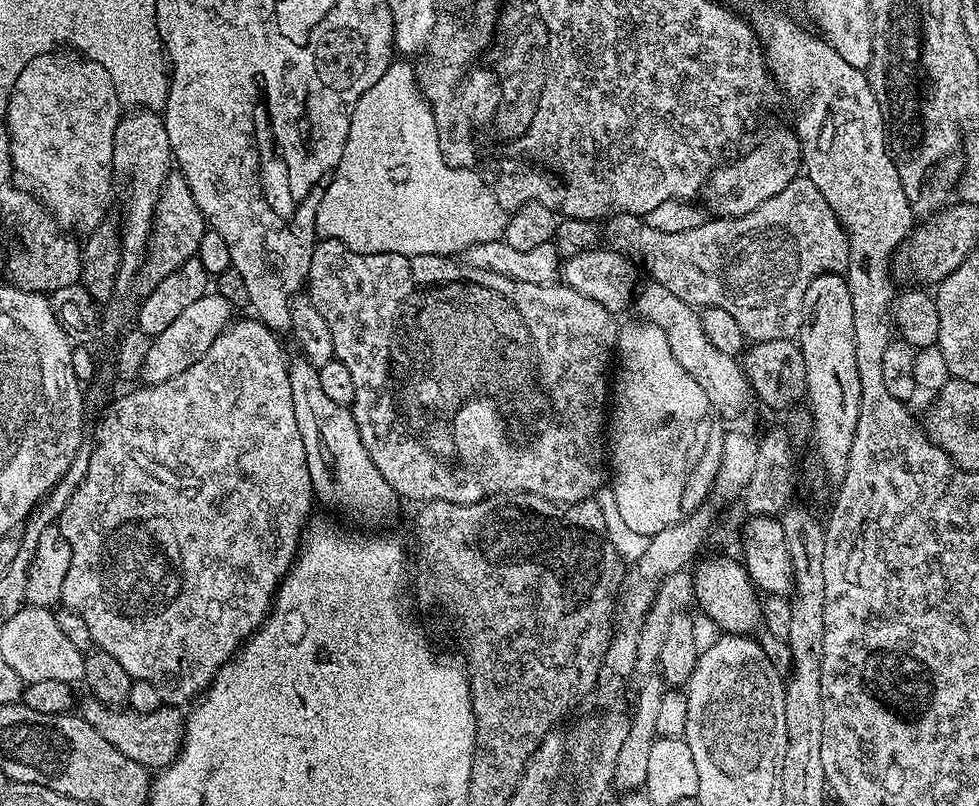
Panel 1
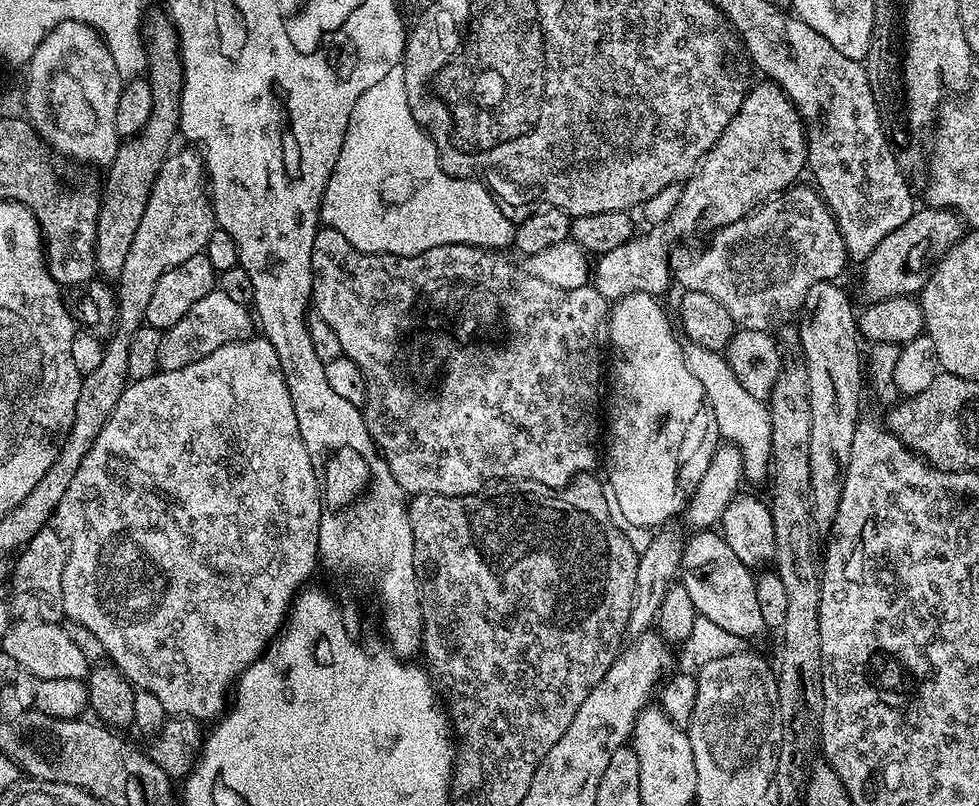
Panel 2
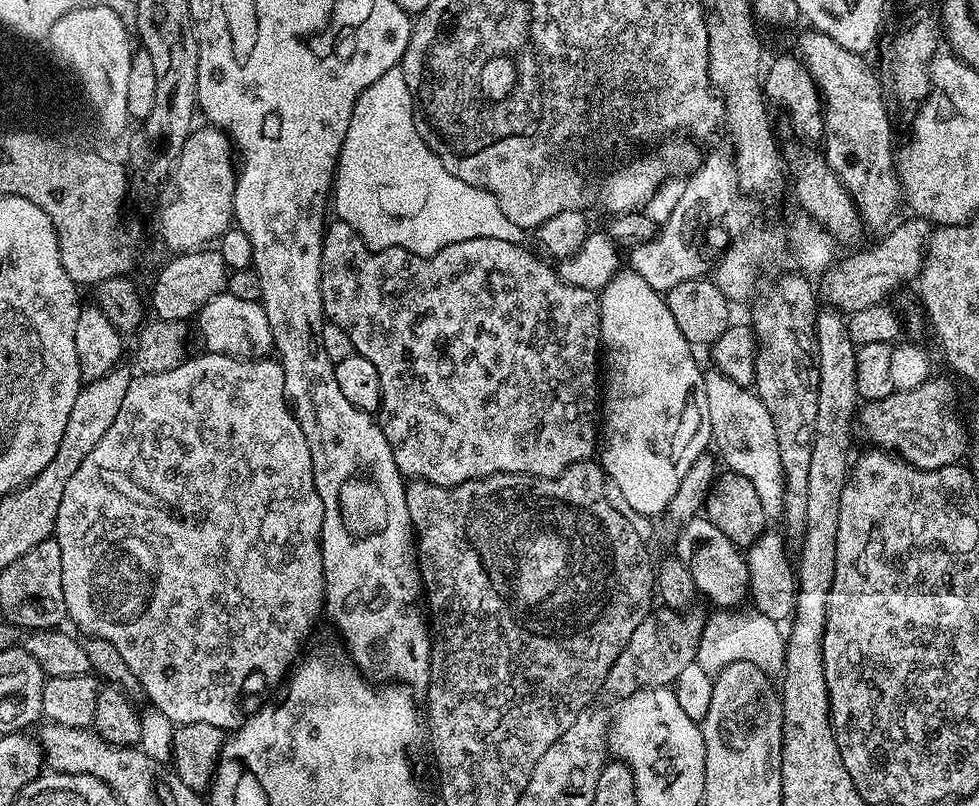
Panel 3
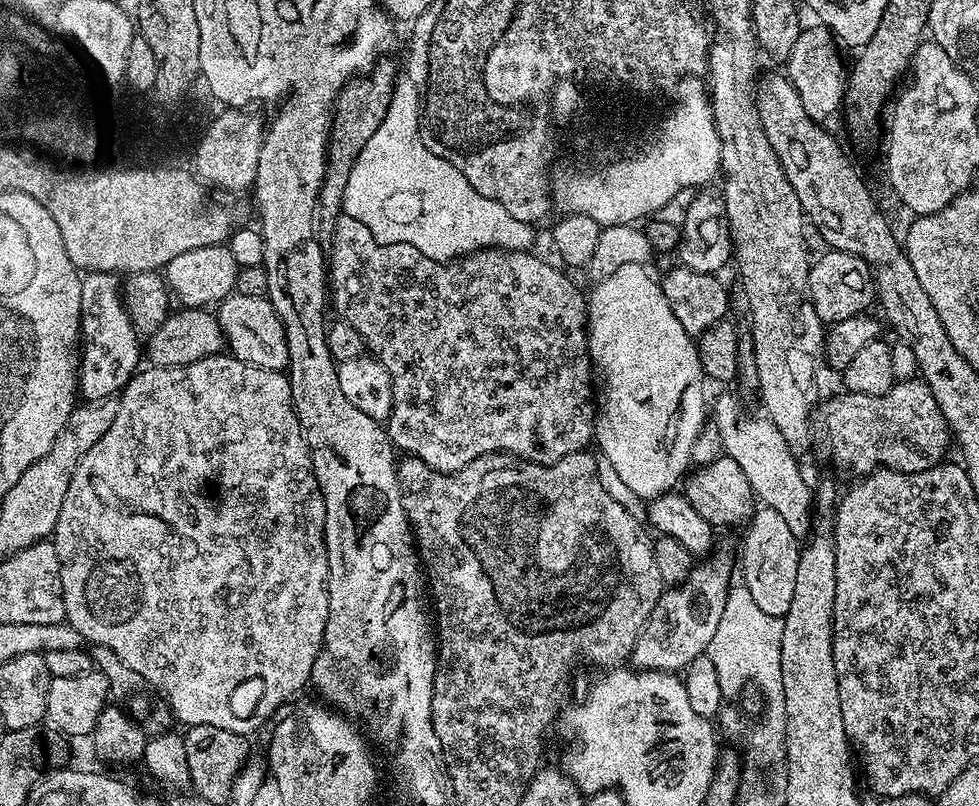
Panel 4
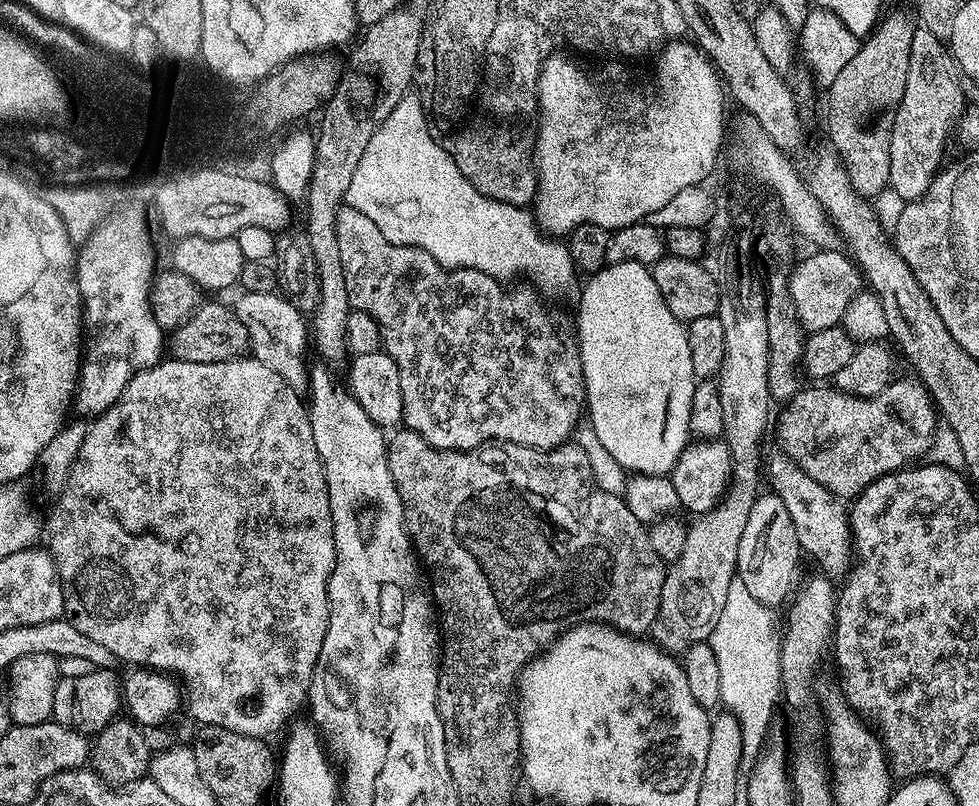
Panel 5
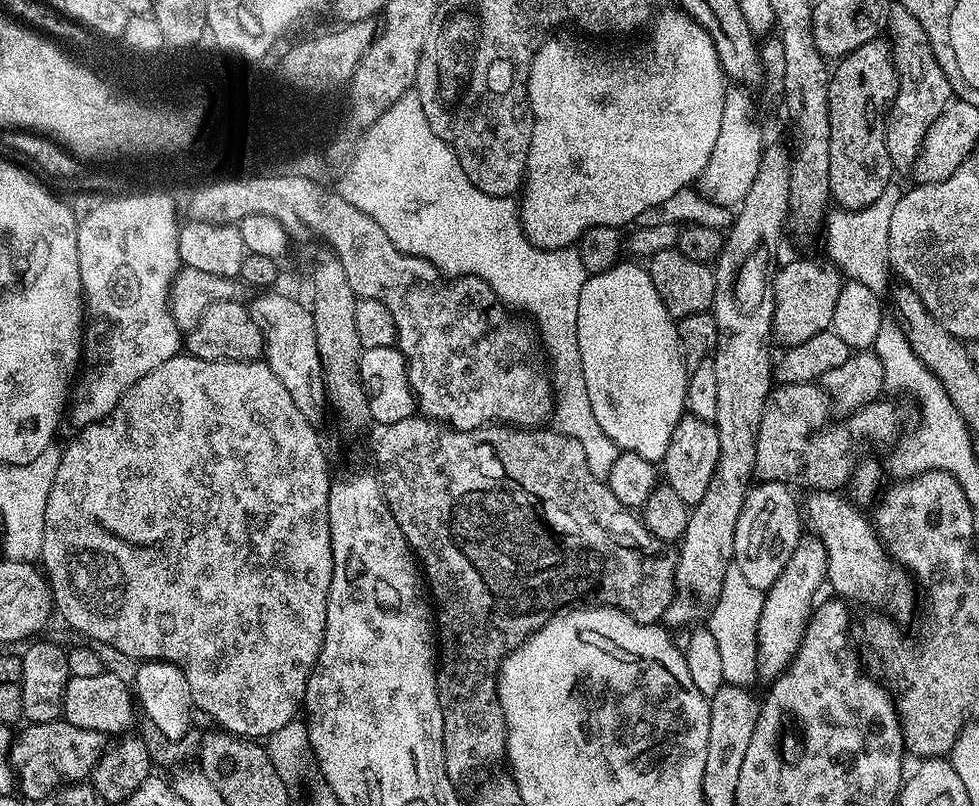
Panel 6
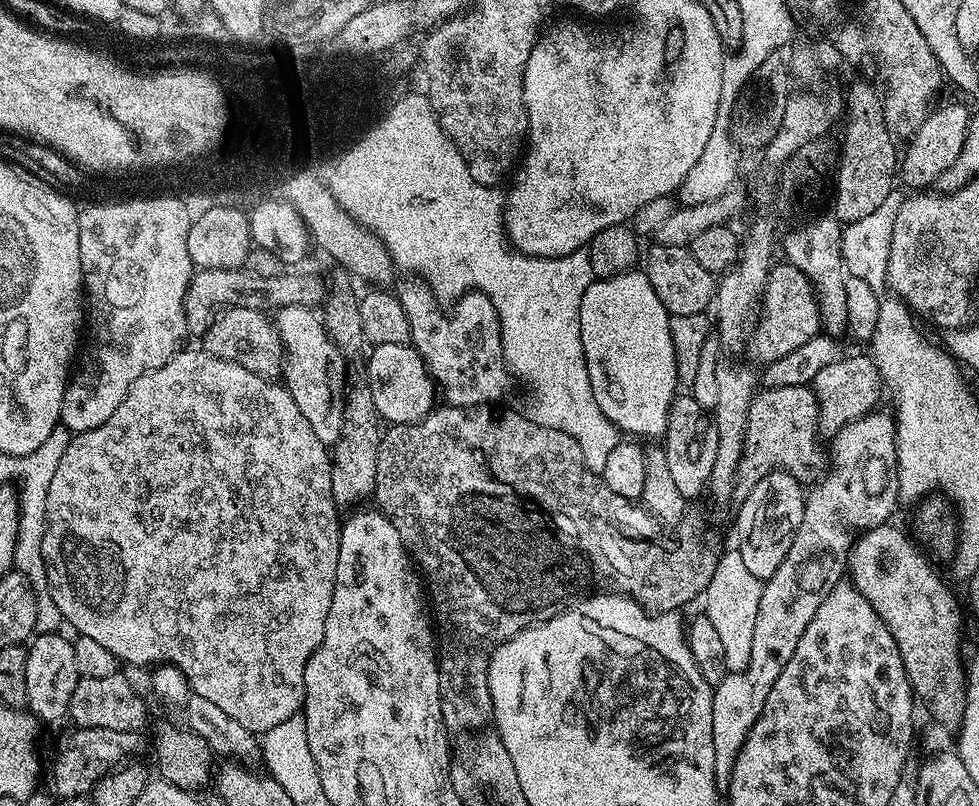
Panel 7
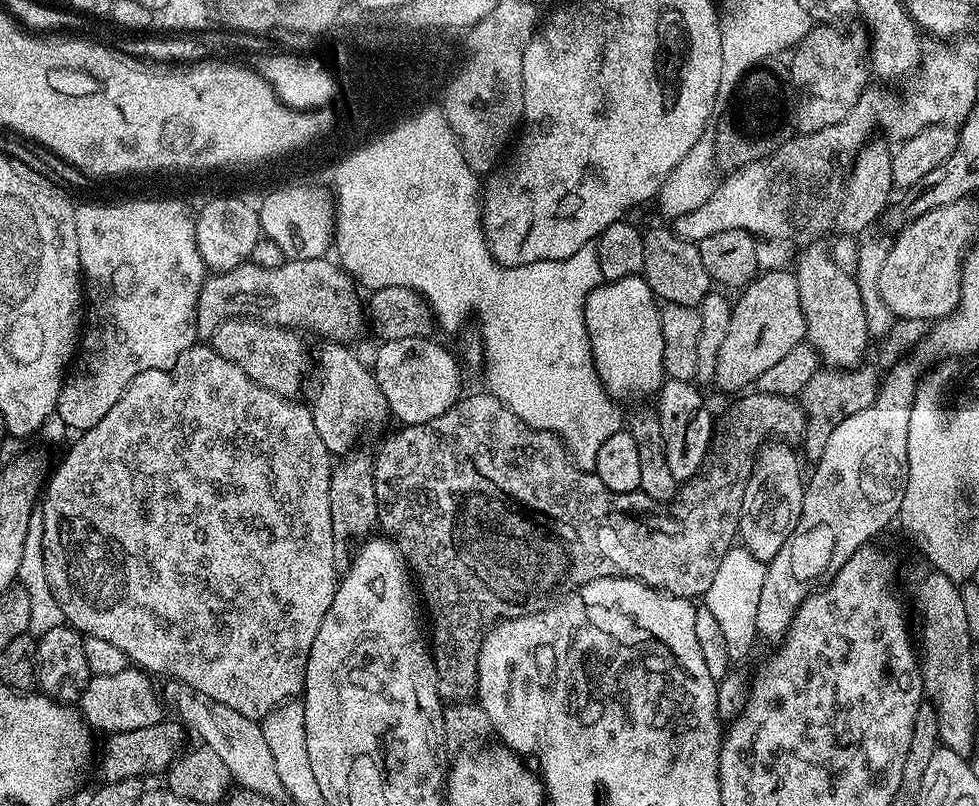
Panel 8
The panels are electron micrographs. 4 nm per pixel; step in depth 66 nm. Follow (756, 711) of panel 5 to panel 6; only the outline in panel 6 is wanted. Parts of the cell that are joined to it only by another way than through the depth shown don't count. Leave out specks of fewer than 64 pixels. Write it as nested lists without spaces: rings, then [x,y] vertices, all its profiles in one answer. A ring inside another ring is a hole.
[[[730,566],[722,578],[722,594],[718,594],[706,620],[706,627],[718,641],[718,651],[722,657],[722,674],[729,684],[752,686],[752,683],[757,683],[758,620],[762,618],[763,605],[764,593],[750,586],[750,578],[746,578],[743,567]]]

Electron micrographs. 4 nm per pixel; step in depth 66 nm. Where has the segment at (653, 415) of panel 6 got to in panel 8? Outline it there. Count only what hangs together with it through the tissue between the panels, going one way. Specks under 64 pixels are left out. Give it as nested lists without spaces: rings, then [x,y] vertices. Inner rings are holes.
[[[643,275],[602,282],[586,298],[584,317],[594,366],[613,401],[655,397],[664,383],[661,305]]]

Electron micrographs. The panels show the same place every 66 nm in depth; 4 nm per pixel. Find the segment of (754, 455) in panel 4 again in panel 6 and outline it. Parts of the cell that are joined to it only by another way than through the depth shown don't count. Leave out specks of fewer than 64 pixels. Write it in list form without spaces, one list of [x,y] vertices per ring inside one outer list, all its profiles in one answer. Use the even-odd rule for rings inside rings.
[[[812,490],[807,493],[808,501],[803,501],[806,524],[816,539],[826,546],[828,555],[827,583],[837,597],[845,601],[861,600],[864,604],[881,604],[889,613],[908,612],[918,600],[918,592],[913,587],[913,579],[888,554],[888,549],[880,541],[875,527],[859,512],[851,499],[843,500],[840,492],[821,492]]]

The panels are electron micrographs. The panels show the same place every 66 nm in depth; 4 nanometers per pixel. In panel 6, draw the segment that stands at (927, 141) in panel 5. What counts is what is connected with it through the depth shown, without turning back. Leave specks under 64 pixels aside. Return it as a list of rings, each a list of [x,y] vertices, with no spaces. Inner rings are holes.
[[[899,2],[893,3],[888,9],[886,28],[892,31],[892,59],[896,62],[896,72],[900,76],[900,89],[892,100],[888,113],[888,133],[886,146],[890,150],[893,169],[897,173],[911,173],[912,167],[920,156],[920,148],[927,138],[934,122],[942,114],[944,107],[953,99],[952,81],[942,70],[938,58],[932,49],[926,30],[903,8]]]

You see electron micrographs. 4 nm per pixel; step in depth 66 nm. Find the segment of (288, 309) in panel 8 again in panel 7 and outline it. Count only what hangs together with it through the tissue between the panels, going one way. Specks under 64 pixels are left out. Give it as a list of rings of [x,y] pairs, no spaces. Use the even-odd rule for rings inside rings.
[[[201,268],[193,271],[192,281],[186,290],[184,299],[184,313],[188,336],[202,338],[206,330],[212,325],[218,313],[225,308],[259,308],[261,310],[279,310],[299,304],[303,306],[316,306],[323,301],[326,295],[325,285],[320,285],[316,276],[288,276],[281,274],[274,278],[258,278],[258,274],[250,274],[243,268],[230,270],[210,270]]]

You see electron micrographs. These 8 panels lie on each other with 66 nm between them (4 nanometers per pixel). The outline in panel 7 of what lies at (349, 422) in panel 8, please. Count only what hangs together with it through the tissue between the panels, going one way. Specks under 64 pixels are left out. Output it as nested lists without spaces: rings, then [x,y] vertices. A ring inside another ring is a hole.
[[[291,304],[275,313],[276,332],[285,348],[282,383],[288,389],[290,398],[294,398],[298,410],[302,410],[306,422],[310,422],[318,442],[331,446],[338,442],[344,421],[346,357],[328,337],[323,319],[312,312],[315,311],[311,307]]]

